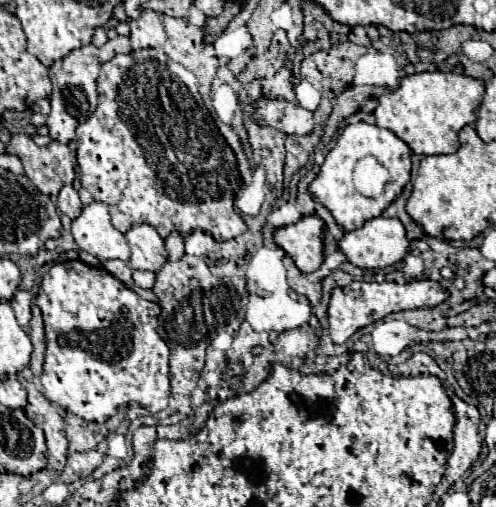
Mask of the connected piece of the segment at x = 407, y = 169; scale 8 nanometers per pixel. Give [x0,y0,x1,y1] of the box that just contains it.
[309,121,413,231]

